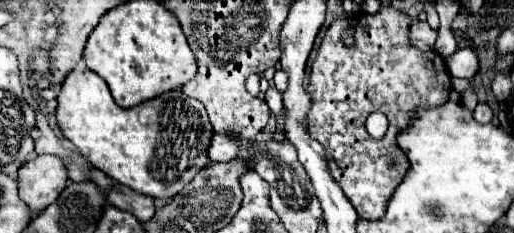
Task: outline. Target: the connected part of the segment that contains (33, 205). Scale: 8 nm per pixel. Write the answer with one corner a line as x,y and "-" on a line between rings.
38,156
18,170
18,194
32,214
40,214
56,202
66,180
66,168
58,156

